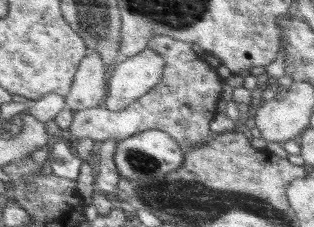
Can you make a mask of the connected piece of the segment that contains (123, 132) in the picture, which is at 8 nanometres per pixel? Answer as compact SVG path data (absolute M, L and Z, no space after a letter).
M156 36L148 41L146 49L156 52L164 60L160 83L124 110L115 112L98 106L76 111L73 114L73 121L67 128L66 136L118 142L145 130L158 129L169 134L170 138L185 150L199 146L213 136L209 126L217 115L224 80L214 68L204 62L202 53L195 51L186 42L166 36Z

